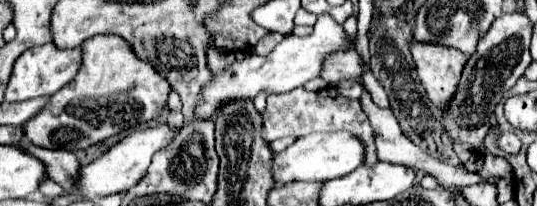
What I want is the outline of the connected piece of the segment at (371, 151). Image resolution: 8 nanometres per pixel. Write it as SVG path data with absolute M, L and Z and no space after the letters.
M303 87L293 89L291 93L279 97L267 97L267 109L263 113L263 139L275 141L279 137L303 137L309 133L331 133L331 131L349 131L355 135L365 147L365 161L363 165L371 167L377 163L375 155L375 141L371 133L371 125L367 115L361 109L357 99L347 99L337 93L335 87L325 87L321 91L307 91Z

